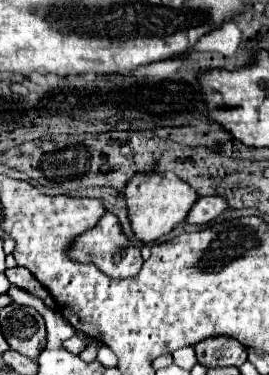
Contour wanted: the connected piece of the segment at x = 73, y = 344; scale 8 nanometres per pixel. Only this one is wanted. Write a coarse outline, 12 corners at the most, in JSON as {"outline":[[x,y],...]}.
{"outline":[[76,333],[63,343],[64,348],[80,355],[88,345],[88,337]]}

